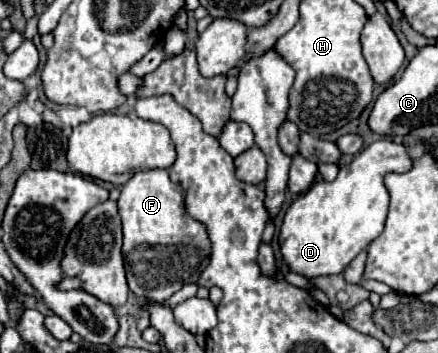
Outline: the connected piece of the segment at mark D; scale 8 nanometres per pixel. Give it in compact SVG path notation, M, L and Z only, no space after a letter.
M381 139L365 147L349 165L343 165L335 181L315 181L285 213L279 231L283 261L305 277L341 273L383 231L389 207L383 177L391 171L405 173L411 167L413 159L405 145Z

